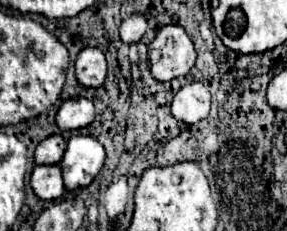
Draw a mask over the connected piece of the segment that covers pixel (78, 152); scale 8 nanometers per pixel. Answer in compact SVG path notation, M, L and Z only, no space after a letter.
M73 135L59 163L67 191L87 187L105 163L103 145L91 135Z

